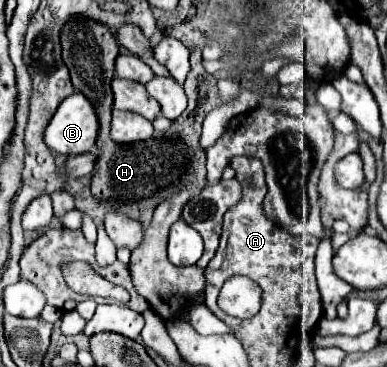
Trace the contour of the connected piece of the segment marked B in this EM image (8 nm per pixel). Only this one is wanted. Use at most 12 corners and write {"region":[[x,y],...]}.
{"region":[[74,92],[44,130],[46,146],[64,156],[96,142],[92,104]]}

